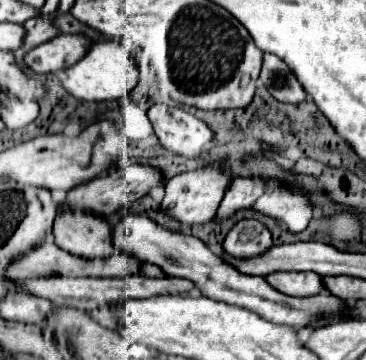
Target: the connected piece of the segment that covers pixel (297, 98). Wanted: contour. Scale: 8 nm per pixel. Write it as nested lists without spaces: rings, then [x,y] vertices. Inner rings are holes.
[[[264,53],[260,81],[266,85],[272,97],[282,103],[300,103],[306,99],[306,91],[296,75],[286,63],[282,63],[282,59],[272,53]]]

